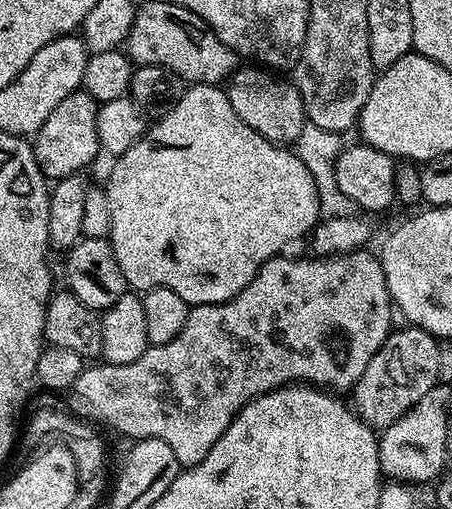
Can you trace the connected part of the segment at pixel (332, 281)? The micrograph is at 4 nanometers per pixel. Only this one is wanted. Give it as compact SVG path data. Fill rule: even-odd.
M369 249L359 251L348 251L342 255L327 255L324 257L308 257L309 259L288 259L288 254L282 253L266 261L255 273L255 277L246 287L242 289L234 299L229 299L225 303L198 303L190 310L187 317L187 325L183 325L183 333L163 345L151 345L147 337L147 320L143 314L143 301L141 295L137 293L126 293L115 301L101 315L101 332L103 333L103 349L101 355L109 363L98 362L96 365L86 366L79 373L79 377L73 382L72 390L77 391L81 399L86 399L115 430L121 435L130 435L130 440L158 439L167 441L171 445L171 450L175 457L181 462L182 468L194 467L211 453L211 445L223 437L223 433L231 425L231 421L237 416L252 399L259 398L260 395L271 393L280 387L290 385L312 385L322 389L328 389L334 393L349 393L363 377L363 369L371 365L371 357L379 353L379 349L385 344L393 327L393 301L389 297L387 289L387 277L383 277L383 265L376 254L373 255ZM342 347L345 352L337 355L337 350Z

